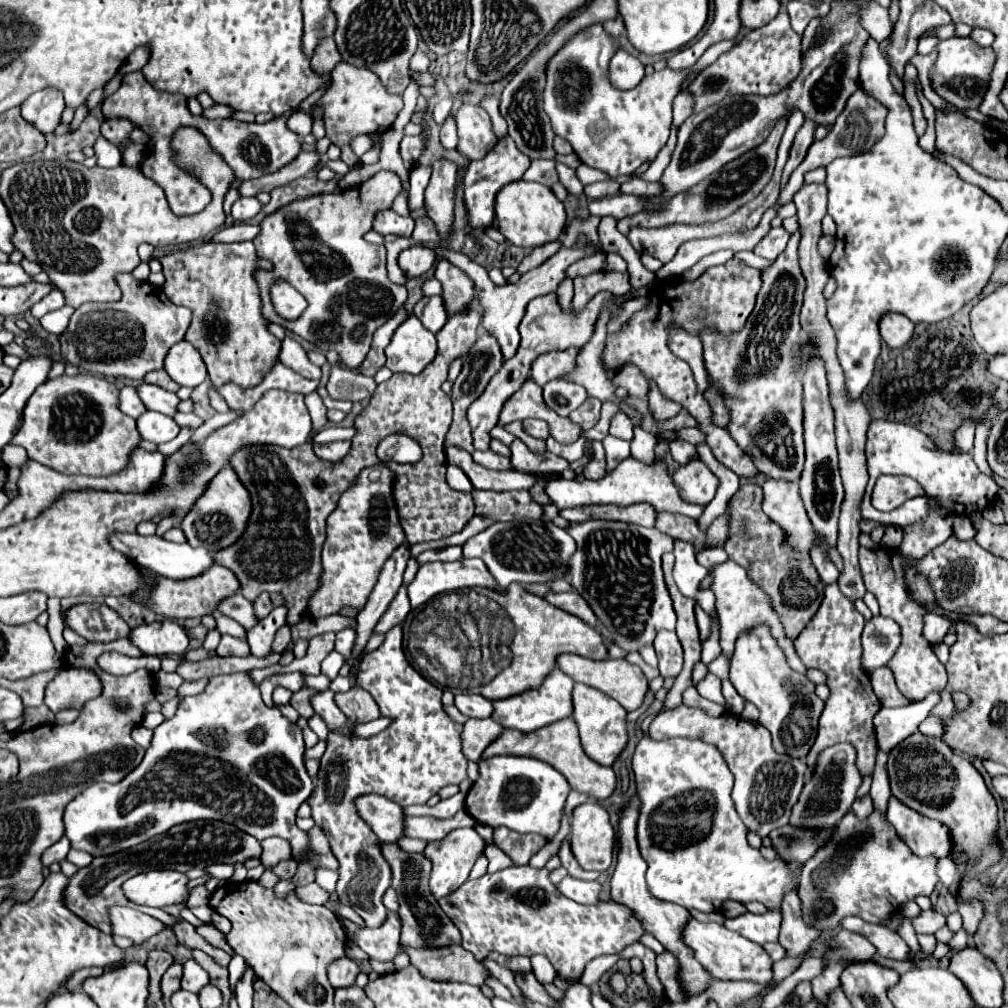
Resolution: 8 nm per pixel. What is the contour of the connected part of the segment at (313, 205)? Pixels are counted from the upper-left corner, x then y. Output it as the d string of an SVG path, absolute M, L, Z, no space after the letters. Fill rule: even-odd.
M380 171L374 177L370 177L368 181L364 181L358 189L354 187L354 189L346 189L338 195L330 193L330 195L310 197L304 201L295 201L291 203L294 205L294 209L292 206L289 206L288 209L280 208L276 213L264 218L260 224L260 233L253 240L256 255L260 255L260 259L268 259L274 265L272 272L257 270L254 275L261 293L264 317L270 323L278 323L286 331L292 331L298 337L302 337L314 345L320 345L322 351L336 351L348 369L356 369L364 361L364 357L370 349L370 343L372 343L372 333L380 325L384 325L406 303L406 287L392 283L386 275L386 249L382 245L372 245L362 239L362 235L372 229L374 215L378 211L390 209L394 197L400 193L400 189L402 189L402 181L394 171ZM293 222L298 223L298 237L284 237L288 227L291 226L287 224ZM276 279L284 279L284 281L292 283L296 287L296 291L300 291L310 305L296 321L280 319L272 307L270 285Z

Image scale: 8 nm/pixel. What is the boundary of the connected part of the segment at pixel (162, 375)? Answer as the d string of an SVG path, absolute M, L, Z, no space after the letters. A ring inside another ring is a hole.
M158 369L158 371L148 373L148 375L144 377L144 383L152 383L152 385L158 385L158 387L168 389L168 391L174 391L174 393L180 389L180 385L178 385L176 381L172 381L164 369Z

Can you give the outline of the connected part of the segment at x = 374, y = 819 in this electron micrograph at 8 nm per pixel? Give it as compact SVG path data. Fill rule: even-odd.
M364 795L356 799L360 817L372 827L380 841L396 843L404 837L404 809L382 795Z

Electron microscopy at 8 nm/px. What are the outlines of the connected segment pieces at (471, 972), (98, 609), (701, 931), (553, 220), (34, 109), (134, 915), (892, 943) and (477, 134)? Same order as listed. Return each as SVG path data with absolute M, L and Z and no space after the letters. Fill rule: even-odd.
M450 945L450 947L444 947L444 949L404 949L404 947L400 947L400 949L408 953L410 963L412 963L424 977L434 979L434 981L460 981L460 983L470 983L470 985L480 987L480 985L484 985L484 979L488 977L488 969L486 969L482 963L478 963L478 961L474 959L474 955L468 953L462 945Z
M98 603L70 607L64 613L64 623L84 639L100 643L110 643L120 637L128 637L130 633L130 627L114 609Z
M692 919L684 931L684 941L694 949L696 959L706 967L706 971L724 981L752 981L764 987L772 987L772 959L758 943L744 939L742 935L726 929L718 923L700 923Z
M520 179L512 185L504 185L504 189L496 195L496 225L510 243L518 247L538 247L560 239L562 227L566 225L566 211L550 187Z
M42 89L22 103L22 115L34 123L44 135L52 133L62 123L64 97L58 89Z
M112 907L108 909L112 935L128 937L134 945L148 941L150 937L158 935L166 925L134 907Z
M844 917L844 921L840 921L840 927L866 935L882 957L898 959L898 961L912 961L910 947L894 931L888 931L888 929L884 929L880 925L860 921L860 917Z
M464 103L456 115L456 127L456 151L468 161L480 161L480 157L486 157L492 145L496 145L498 141L496 133L492 131L492 121L488 113L478 105Z

